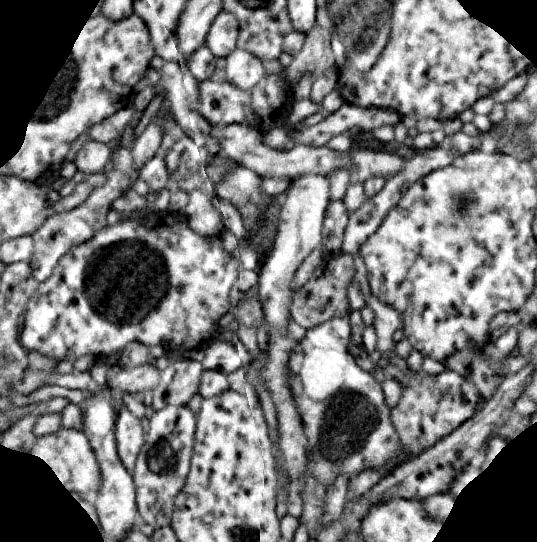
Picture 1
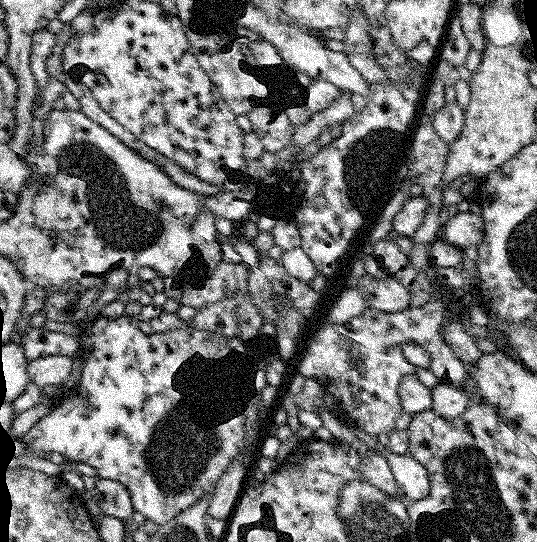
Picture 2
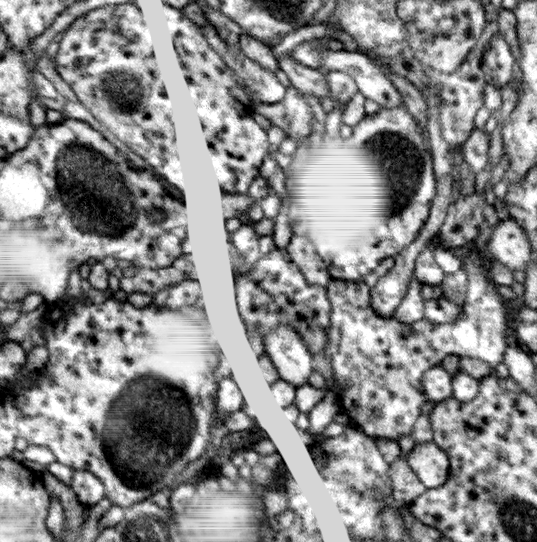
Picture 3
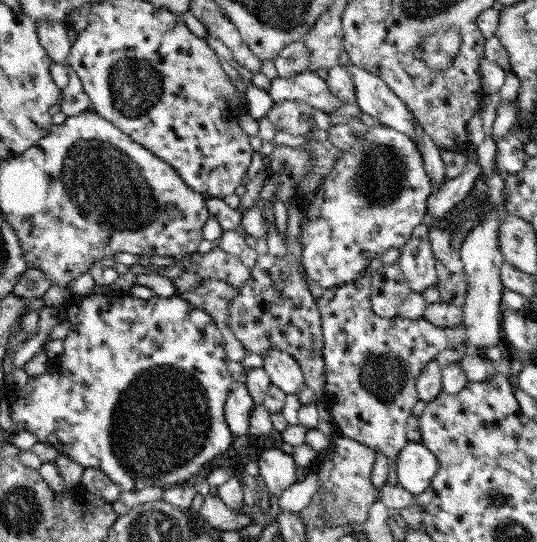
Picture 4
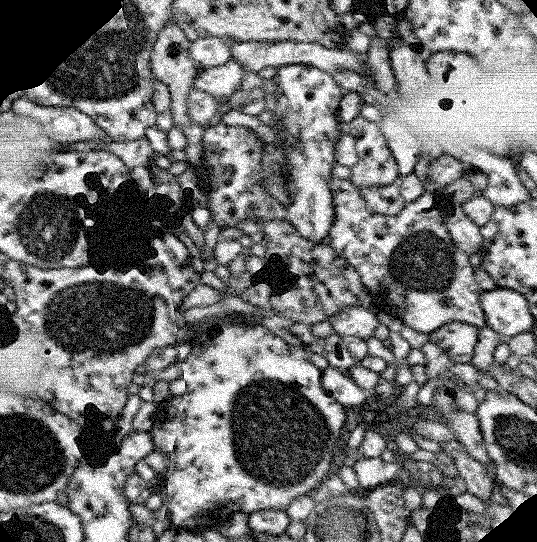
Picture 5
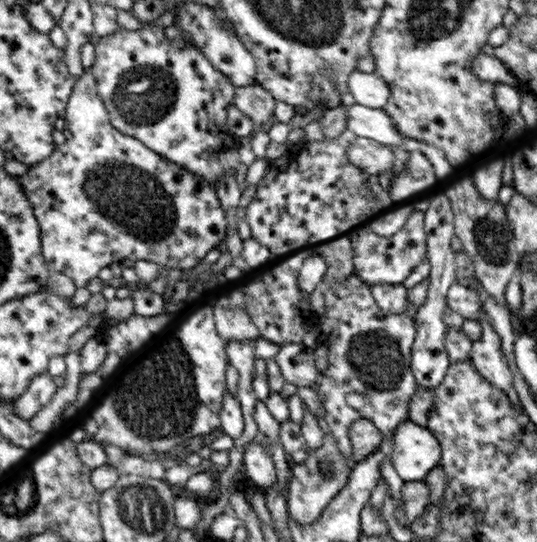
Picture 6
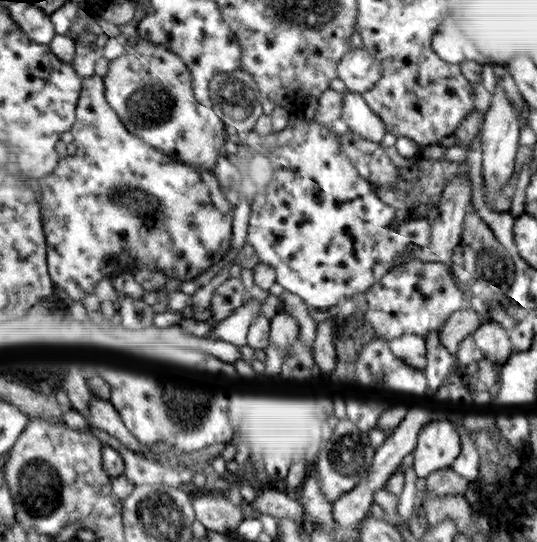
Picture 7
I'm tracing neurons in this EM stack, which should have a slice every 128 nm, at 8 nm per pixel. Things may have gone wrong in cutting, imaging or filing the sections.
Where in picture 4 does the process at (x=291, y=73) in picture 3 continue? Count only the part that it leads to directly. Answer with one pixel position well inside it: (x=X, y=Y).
(x=307, y=87)

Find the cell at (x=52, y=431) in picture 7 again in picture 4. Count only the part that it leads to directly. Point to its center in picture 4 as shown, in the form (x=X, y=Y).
(x=57, y=541)

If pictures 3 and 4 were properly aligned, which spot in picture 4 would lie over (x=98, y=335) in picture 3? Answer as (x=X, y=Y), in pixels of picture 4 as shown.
(x=112, y=330)

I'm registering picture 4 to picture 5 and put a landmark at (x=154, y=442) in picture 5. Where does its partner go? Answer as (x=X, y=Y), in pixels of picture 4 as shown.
(x=82, y=319)

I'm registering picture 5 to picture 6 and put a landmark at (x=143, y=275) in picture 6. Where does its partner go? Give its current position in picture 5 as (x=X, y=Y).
(x=155, y=363)

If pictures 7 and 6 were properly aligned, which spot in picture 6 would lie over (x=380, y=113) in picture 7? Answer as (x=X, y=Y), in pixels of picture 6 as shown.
(x=402, y=126)

